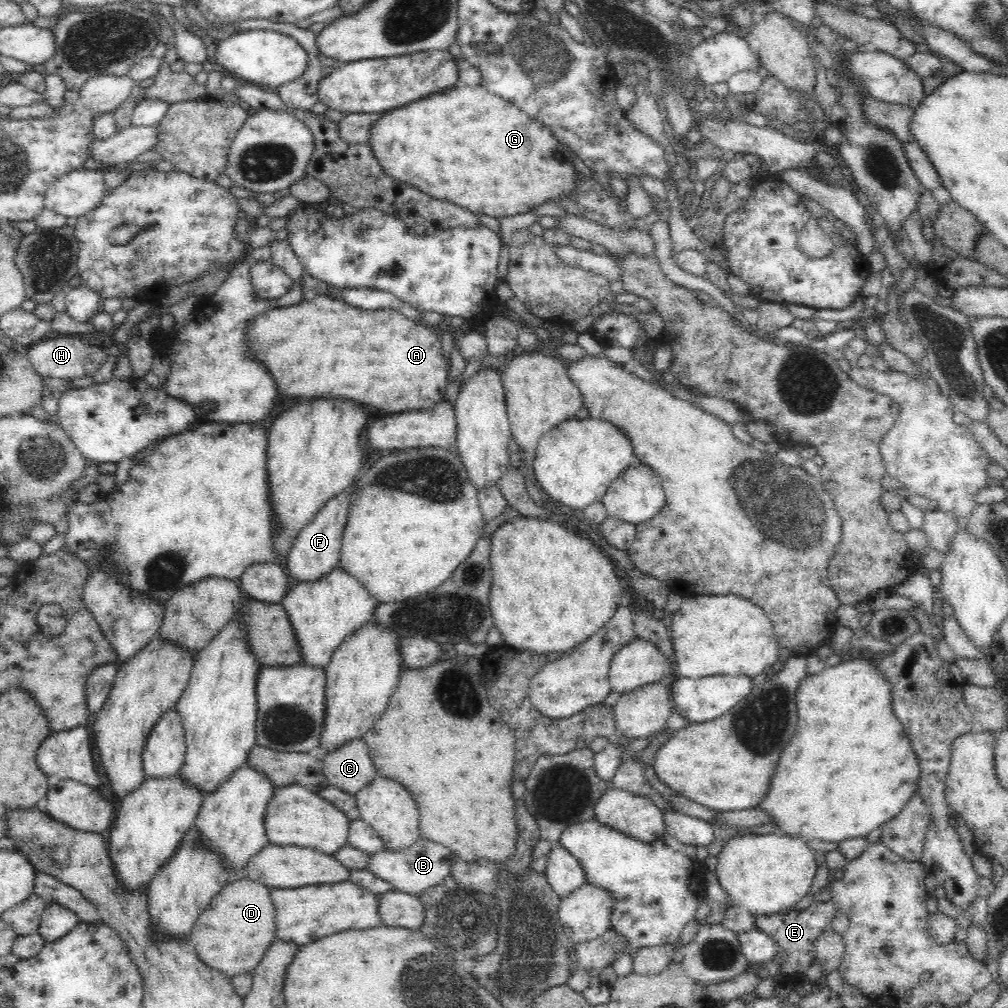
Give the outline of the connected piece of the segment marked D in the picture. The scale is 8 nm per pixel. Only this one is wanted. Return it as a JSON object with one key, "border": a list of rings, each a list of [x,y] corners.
{"border":[[[241,877],[222,888],[201,912],[189,937],[196,955],[206,966],[228,978],[253,974],[276,938],[275,908],[268,890],[263,884]]]}

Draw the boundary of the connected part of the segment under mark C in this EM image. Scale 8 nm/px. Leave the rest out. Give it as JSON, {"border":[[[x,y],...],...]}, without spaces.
{"border":[[[363,739],[342,745],[320,758],[328,786],[350,795],[355,796],[377,776]]]}

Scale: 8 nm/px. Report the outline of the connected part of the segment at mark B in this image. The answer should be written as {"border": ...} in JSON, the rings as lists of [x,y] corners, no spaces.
{"border":[[[422,839],[401,851],[382,849],[372,853],[368,858],[366,869],[390,883],[392,890],[416,895],[442,882],[446,876],[450,875],[450,858],[453,856],[454,854],[446,848],[446,845]]]}

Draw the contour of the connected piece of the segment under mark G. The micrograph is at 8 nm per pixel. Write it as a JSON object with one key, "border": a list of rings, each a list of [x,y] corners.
{"border":[[[458,83],[444,92],[434,92],[420,100],[382,112],[370,124],[368,144],[374,160],[384,174],[416,187],[428,196],[447,200],[475,215],[487,214],[496,219],[529,212],[530,206],[570,196],[574,190],[576,169],[560,150],[560,141],[550,129],[530,119],[524,111],[510,105],[482,85]]]}

